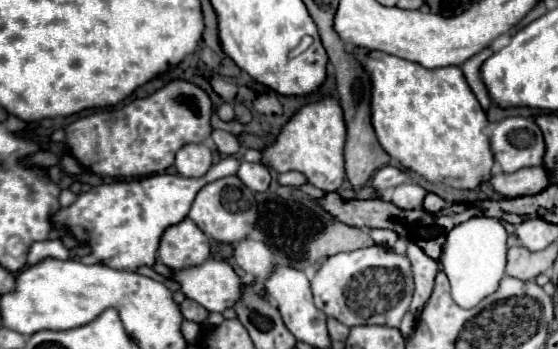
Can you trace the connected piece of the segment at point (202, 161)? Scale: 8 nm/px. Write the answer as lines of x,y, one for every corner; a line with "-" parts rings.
186,144
178,150
174,166
180,176
204,176
212,166
212,152
206,144

